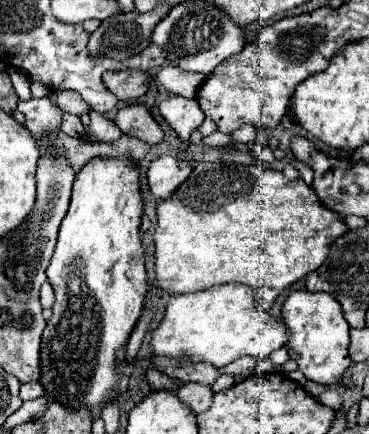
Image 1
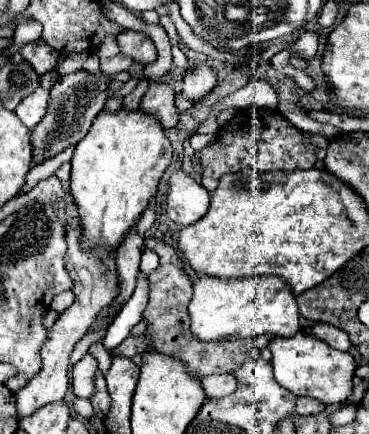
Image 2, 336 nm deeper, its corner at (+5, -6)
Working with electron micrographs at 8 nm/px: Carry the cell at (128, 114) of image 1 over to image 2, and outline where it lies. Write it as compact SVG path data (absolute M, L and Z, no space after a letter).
M150 82L150 88L142 98L140 110L146 110L148 114L158 116L166 130L176 126L178 118L180 118L180 112L174 104L174 90L172 90L172 86L164 84L164 82Z

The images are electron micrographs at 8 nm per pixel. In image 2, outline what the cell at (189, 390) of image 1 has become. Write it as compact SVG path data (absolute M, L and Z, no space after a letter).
M232 374L208 376L208 378L202 378L202 386L208 398L224 398L236 390L236 378Z

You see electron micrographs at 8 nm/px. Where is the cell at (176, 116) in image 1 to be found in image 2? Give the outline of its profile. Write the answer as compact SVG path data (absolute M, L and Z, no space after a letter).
M198 64L194 68L188 68L184 74L184 96L200 102L216 84L216 72L210 64Z

